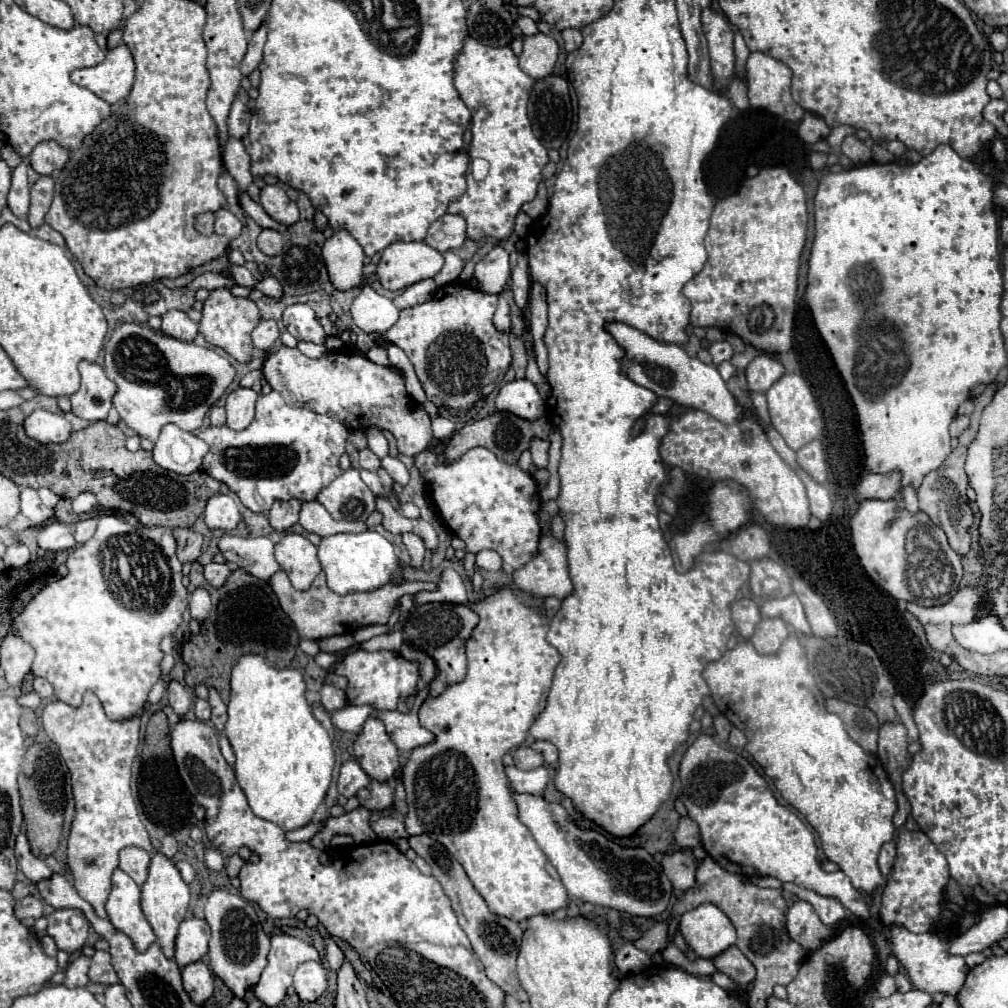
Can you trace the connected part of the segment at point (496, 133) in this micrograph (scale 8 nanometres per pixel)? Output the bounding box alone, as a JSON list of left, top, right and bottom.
[448,38,548,240]

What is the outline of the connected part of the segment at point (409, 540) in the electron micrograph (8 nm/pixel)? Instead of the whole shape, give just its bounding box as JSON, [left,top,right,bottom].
[402,534,426,568]

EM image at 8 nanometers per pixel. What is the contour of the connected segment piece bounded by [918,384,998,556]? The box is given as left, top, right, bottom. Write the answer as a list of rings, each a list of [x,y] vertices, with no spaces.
[[[996,384],[988,386],[980,396],[974,398],[974,412],[970,414],[970,426],[968,430],[964,430],[958,438],[958,448],[954,448],[950,452],[950,456],[944,460],[942,466],[938,466],[934,472],[928,472],[918,488],[918,502],[920,502],[920,510],[926,512],[930,516],[930,520],[934,524],[938,524],[946,536],[948,536],[948,542],[950,546],[960,554],[964,556],[968,550],[970,550],[970,534],[968,534],[968,526],[972,524],[972,512],[968,508],[968,500],[966,500],[966,488],[968,488],[968,476],[964,472],[964,462],[966,462],[966,450],[970,446],[970,442],[976,438],[976,430],[978,430],[978,420],[980,420],[980,414],[984,410],[984,406],[992,400],[994,392],[998,390]]]

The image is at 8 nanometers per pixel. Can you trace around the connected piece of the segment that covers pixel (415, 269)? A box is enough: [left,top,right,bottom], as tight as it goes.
[378,242,442,290]

